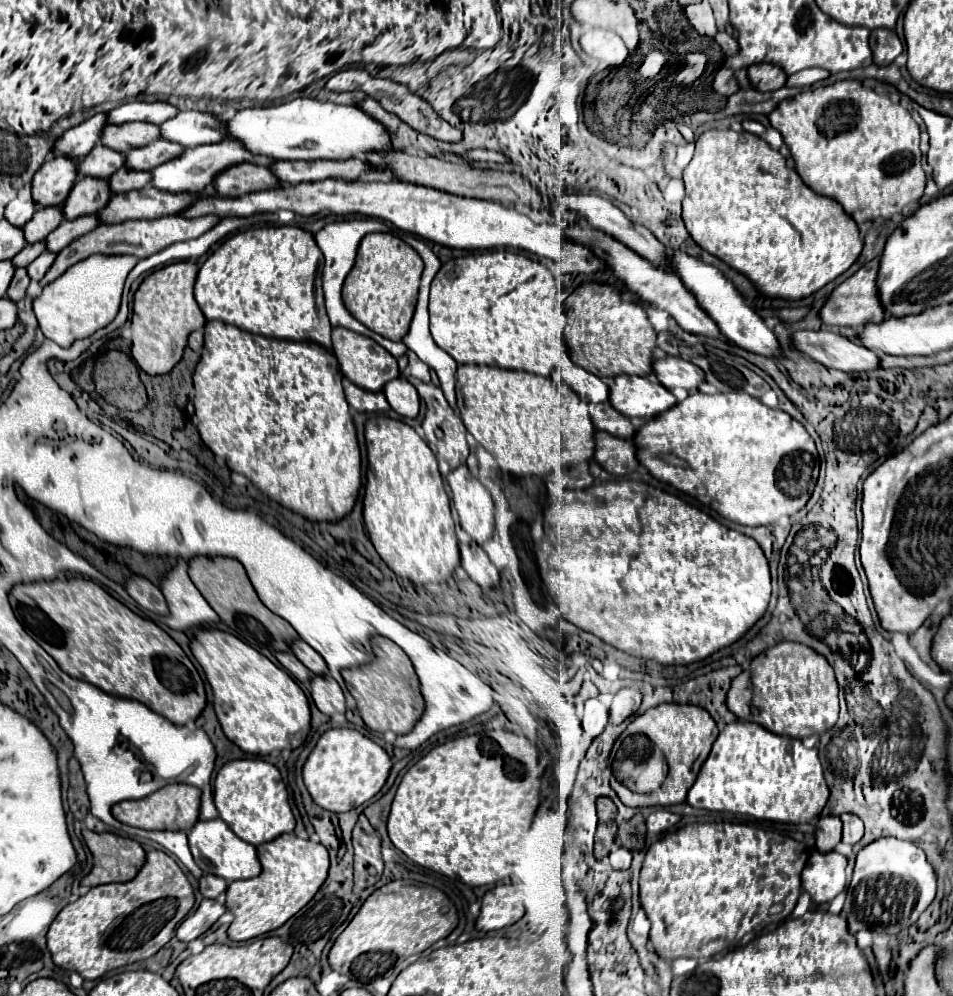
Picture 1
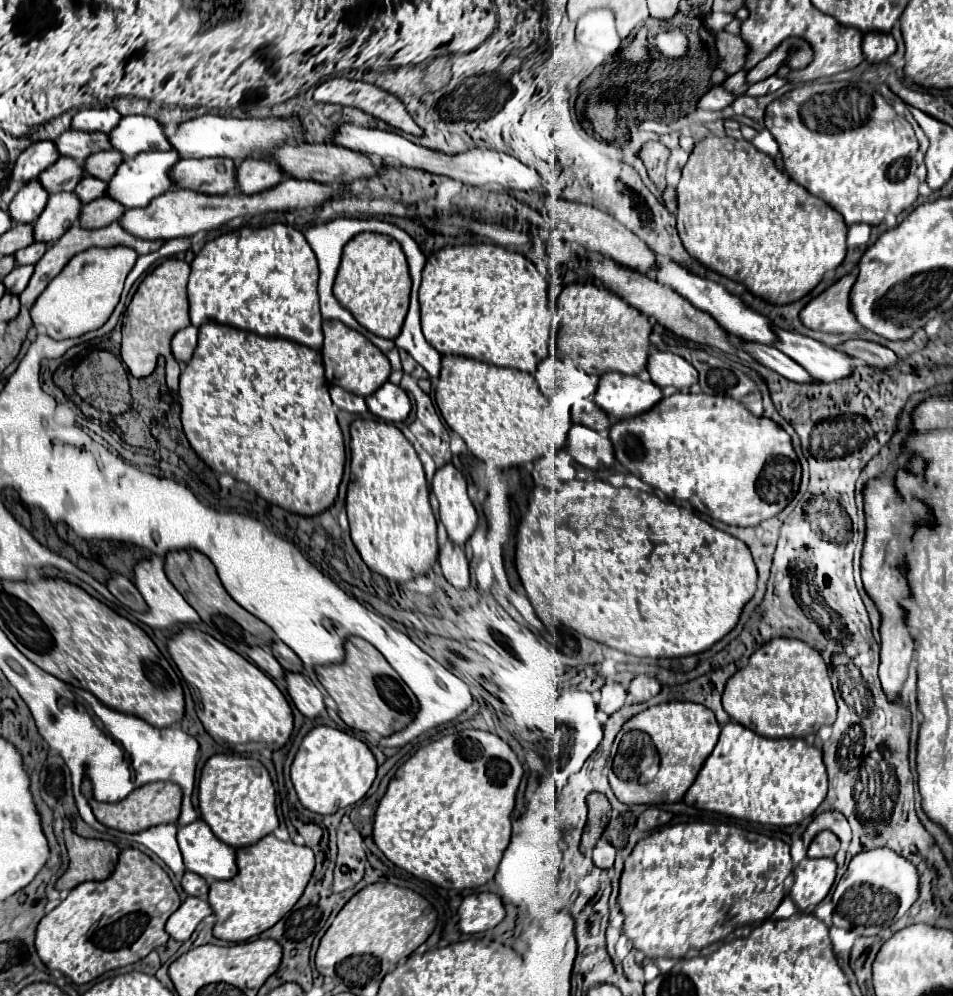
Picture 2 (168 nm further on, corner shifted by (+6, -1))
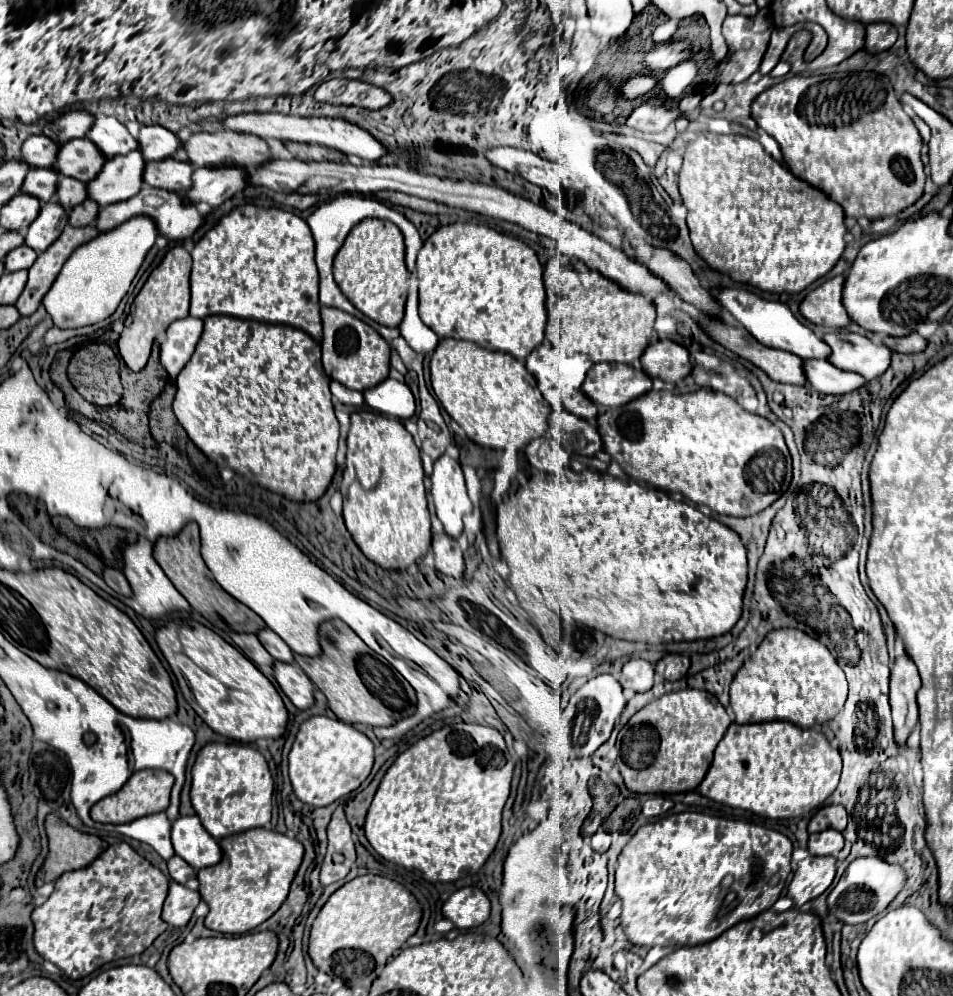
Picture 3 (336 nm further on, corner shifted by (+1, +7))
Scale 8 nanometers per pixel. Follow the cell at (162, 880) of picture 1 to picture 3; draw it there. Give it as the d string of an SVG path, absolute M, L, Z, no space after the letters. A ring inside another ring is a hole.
M117 842L105 848L91 866L85 866L83 870L77 870L77 872L73 870L73 872L61 874L59 880L53 882L55 886L53 894L39 908L31 912L31 920L35 926L35 932L33 932L35 950L45 960L61 968L63 974L73 980L79 980L95 972L99 966L111 960L141 954L169 926L167 922L161 920L161 908L167 896L167 882L169 878L161 874L159 868L155 868L145 858L141 858L127 842Z

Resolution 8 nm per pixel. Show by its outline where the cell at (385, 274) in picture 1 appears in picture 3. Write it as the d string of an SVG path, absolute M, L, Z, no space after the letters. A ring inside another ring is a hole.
M367 218L359 222L345 244L337 252L333 260L333 278L347 300L361 310L371 320L383 326L399 326L405 314L405 298L407 298L407 268L405 268L405 244L401 230L389 220Z

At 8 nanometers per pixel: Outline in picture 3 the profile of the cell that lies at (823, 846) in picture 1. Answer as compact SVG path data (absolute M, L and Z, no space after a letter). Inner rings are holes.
M823 830L809 836L809 854L813 856L837 856L843 848L843 834L837 830Z

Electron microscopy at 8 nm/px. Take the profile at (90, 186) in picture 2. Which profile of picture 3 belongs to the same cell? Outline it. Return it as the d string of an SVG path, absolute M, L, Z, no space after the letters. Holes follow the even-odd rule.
M61 176L55 196L57 196L57 202L69 212L69 210L73 210L77 204L81 204L81 202L87 198L85 184L83 184L83 182L77 182L77 180L73 180L73 178Z

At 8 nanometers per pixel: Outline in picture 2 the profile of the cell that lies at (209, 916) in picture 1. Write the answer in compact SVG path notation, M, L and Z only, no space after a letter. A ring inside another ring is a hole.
M188 896L182 906L170 916L168 924L166 924L166 932L174 938L174 940L180 940L180 942L186 942L192 932L196 930L196 926L212 914L212 908L206 900L200 900L200 898L194 898L194 896Z

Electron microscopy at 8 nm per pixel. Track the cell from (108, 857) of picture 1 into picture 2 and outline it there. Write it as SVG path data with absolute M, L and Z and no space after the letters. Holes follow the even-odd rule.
M68 824L64 828L64 840L68 846L70 868L56 882L58 890L72 890L86 880L106 880L112 876L120 856L120 848L114 842L82 838Z

